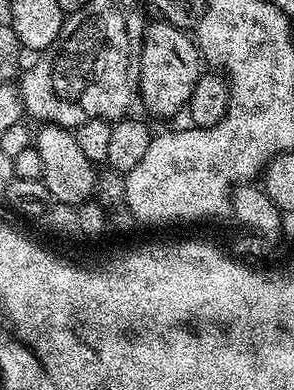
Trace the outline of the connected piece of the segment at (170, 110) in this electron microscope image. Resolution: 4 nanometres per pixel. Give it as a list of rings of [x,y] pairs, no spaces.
[[[164,22],[146,23],[141,47],[139,104],[153,116],[173,116],[188,105],[196,82],[203,73],[203,57],[188,31]]]

